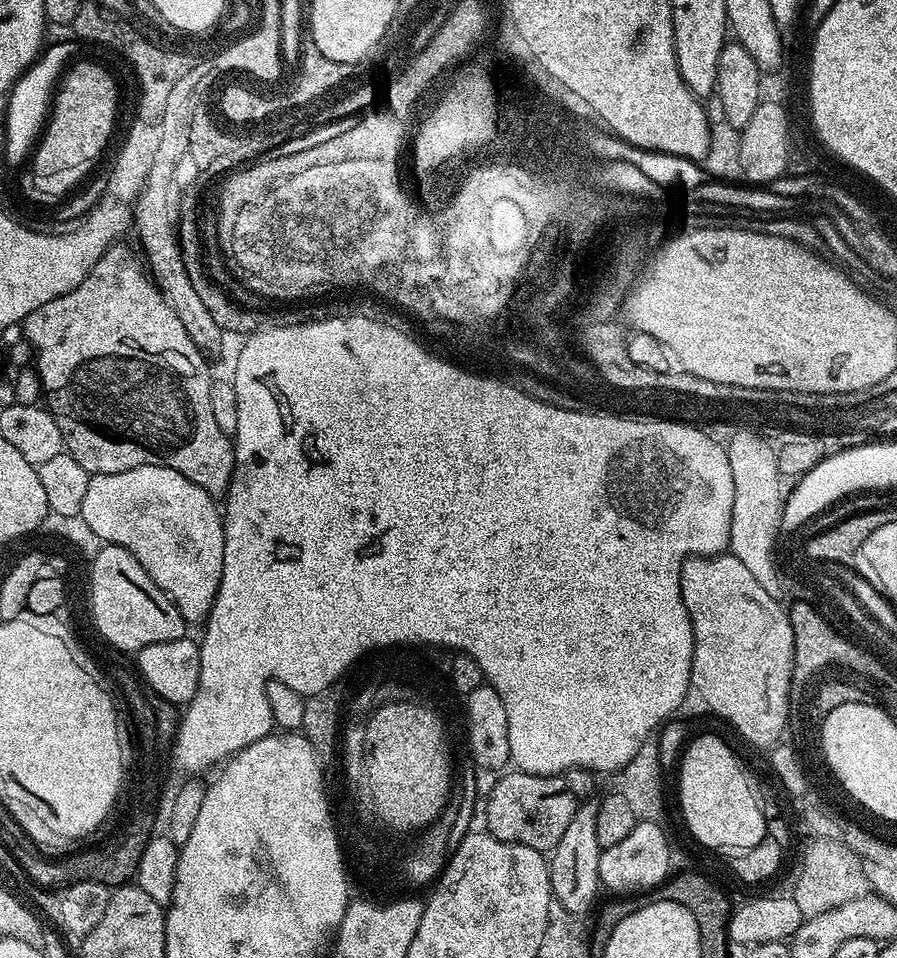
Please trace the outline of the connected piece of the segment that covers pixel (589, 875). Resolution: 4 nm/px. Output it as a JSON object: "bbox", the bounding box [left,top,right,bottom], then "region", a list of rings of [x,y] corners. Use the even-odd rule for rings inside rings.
{"bbox":[550,802,602,914],"region":[[[584,802],[579,805],[562,838],[558,838],[556,847],[550,856],[550,875],[552,878],[552,895],[555,903],[565,912],[573,914],[591,913],[597,903],[596,891],[601,891],[598,874],[598,858],[602,851],[598,834],[594,827],[598,823],[596,804]],[[592,903],[593,908],[592,908]],[[592,908],[592,909],[591,909]]]}

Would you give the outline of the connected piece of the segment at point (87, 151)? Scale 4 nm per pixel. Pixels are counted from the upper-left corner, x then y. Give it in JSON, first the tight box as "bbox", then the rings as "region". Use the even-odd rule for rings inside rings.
{"bbox":[30,60,116,173],"region":[[[79,60],[63,73],[55,89],[50,115],[30,156],[31,173],[56,172],[80,164],[89,156],[100,160],[112,136],[112,127],[116,124],[116,80],[102,65]]]}

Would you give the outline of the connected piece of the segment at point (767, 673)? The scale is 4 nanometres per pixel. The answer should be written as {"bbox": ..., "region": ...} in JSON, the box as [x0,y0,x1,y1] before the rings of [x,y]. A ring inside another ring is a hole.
{"bbox":[679,552,793,750],"region":[[[722,552],[715,556],[688,556],[680,564],[679,574],[680,593],[683,596],[683,604],[687,608],[688,616],[692,622],[694,634],[694,654],[692,655],[691,680],[693,691],[698,692],[706,702],[707,709],[726,720],[748,743],[764,750],[771,749],[783,739],[786,724],[790,721],[789,694],[793,670],[793,630],[789,611],[780,604],[780,600],[767,593],[759,585],[754,574],[750,573],[742,562],[730,552]]]}

